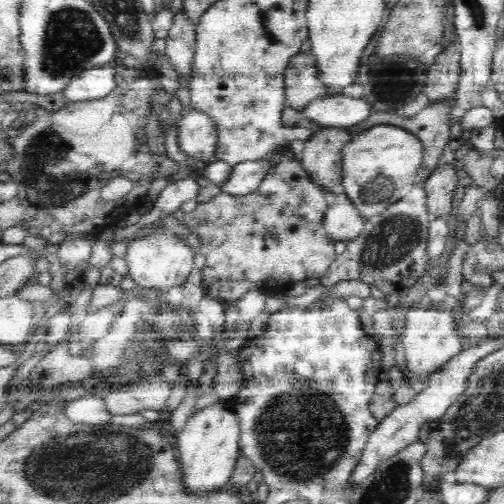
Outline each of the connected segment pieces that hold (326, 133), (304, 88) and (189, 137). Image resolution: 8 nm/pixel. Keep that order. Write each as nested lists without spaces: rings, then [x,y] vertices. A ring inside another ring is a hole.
[[[322,127],[313,132],[313,136],[305,142],[301,163],[313,180],[317,180],[322,188],[332,192],[333,183],[342,183],[343,160],[341,151],[353,138],[346,127]]]
[[[311,52],[296,53],[289,61],[284,73],[285,98],[290,108],[302,110],[314,98],[328,94],[326,85],[318,79],[316,59]]]
[[[192,107],[191,110],[183,114],[178,125],[178,147],[180,147],[180,151],[190,154],[190,157],[194,157],[201,166],[214,160],[218,143],[214,117]]]

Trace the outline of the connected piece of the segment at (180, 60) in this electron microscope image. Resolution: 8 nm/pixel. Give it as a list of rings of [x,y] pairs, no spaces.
[[[186,11],[175,14],[165,42],[164,54],[170,58],[172,68],[180,75],[180,84],[184,82],[189,86],[191,63],[195,53],[195,26],[188,19]]]

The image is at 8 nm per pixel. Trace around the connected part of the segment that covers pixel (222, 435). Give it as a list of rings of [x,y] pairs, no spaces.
[[[228,402],[216,404],[188,417],[184,430],[177,433],[178,452],[184,467],[185,486],[192,492],[206,492],[224,486],[230,480],[236,459],[241,455],[241,424],[236,411],[226,408]]]

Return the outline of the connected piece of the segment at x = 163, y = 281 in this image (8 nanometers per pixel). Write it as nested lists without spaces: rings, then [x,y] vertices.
[[[158,230],[129,243],[124,256],[128,276],[143,290],[167,294],[173,287],[182,287],[194,268],[194,250],[170,230]]]

